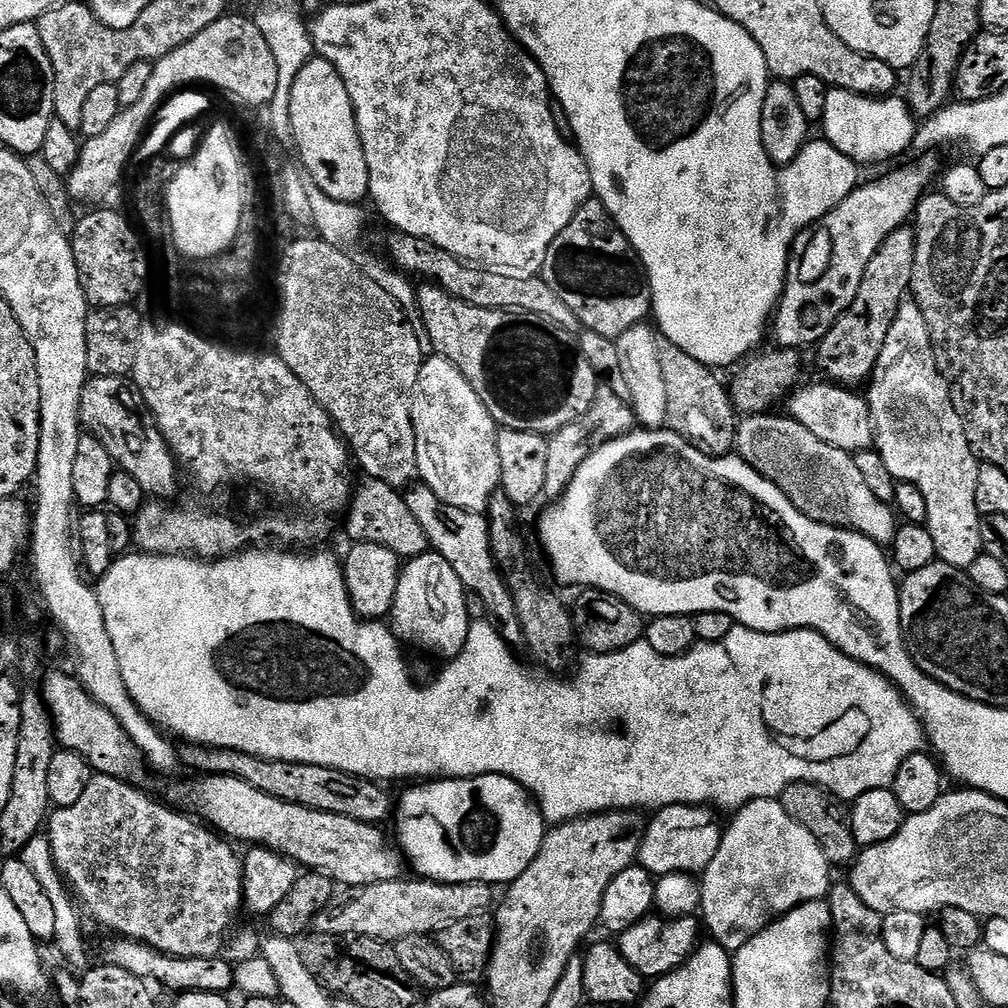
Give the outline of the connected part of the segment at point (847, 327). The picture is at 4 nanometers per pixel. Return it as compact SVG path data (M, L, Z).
M905 226L894 230L894 234L890 234L882 246L878 246L878 254L870 258L870 266L866 266L866 274L862 274L862 286L858 286L858 294L854 302L850 302L850 310L846 310L842 318L834 322L826 338L822 338L815 349L816 360L831 383L860 386L871 377L882 354L882 346L886 346L886 334L890 334L896 311L905 303L912 287L915 253L915 231Z

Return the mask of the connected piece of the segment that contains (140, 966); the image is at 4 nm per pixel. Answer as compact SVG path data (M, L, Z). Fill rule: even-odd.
M108 938L99 959L110 966L118 966L118 970L126 970L126 974L134 974L140 980L153 985L165 984L172 994L182 992L223 992L233 991L236 974L233 965L224 961L223 955L203 956L202 958L182 958L168 956L154 946L143 944L141 940L127 938ZM153 980L153 981L152 981ZM156 983L156 984L155 984ZM231 990L231 991L230 991Z

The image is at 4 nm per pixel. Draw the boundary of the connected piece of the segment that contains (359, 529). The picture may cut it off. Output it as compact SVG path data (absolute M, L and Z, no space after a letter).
M364 478L355 485L352 498L348 501L346 517L348 516L349 541L357 544L378 544L394 550L402 558L420 556L429 551L430 545L426 530L422 530L418 518L406 506L404 492L390 486L381 480Z

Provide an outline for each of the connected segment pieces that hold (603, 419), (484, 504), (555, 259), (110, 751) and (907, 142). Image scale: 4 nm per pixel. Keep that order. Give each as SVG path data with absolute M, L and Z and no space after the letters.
M600 386L596 389L594 402L590 402L590 410L582 414L570 426L562 426L554 435L548 437L549 454L546 457L546 486L544 496L559 498L570 486L578 466L586 462L586 458L595 448L600 448L608 440L616 440L620 436L633 431L637 427L636 415L631 403L619 396L614 389Z
M427 357L412 395L418 476L450 506L487 513L490 498L500 488L496 420L486 410L466 378L446 357Z
M588 199L578 210L578 214L570 218L570 226L566 226L566 230L562 230L562 234L558 234L550 244L540 275L550 286L550 290L557 294L566 306L574 310L575 316L587 331L602 334L611 340L626 334L630 326L645 323L651 313L652 291L649 289L644 265L601 200Z
M52 672L44 680L42 687L44 701L52 715L59 743L72 752L82 754L99 775L113 776L129 781L137 786L143 785L146 761L136 743L126 734L118 718L109 708L104 707L75 675Z
M829 87L822 121L823 139L860 166L880 164L902 155L907 148L913 147L918 120L912 115L907 99L898 97L896 94L883 98L859 96L850 90Z

